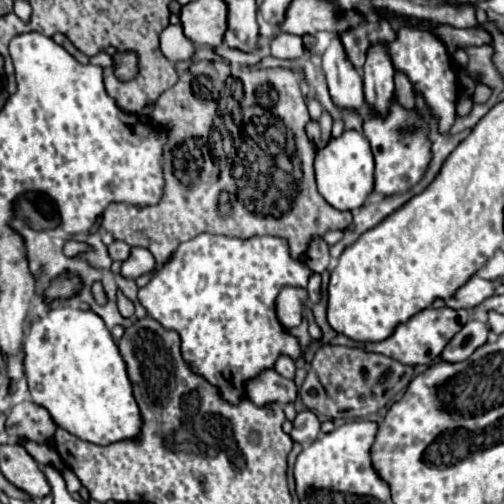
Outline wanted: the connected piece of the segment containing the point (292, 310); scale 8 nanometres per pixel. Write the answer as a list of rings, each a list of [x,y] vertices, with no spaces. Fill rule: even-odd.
[[[283,288],[275,300],[277,318],[285,328],[295,328],[301,324],[303,304],[307,300],[307,290],[301,288]]]

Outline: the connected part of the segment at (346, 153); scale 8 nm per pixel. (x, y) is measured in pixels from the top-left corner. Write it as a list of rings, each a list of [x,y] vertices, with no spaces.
[[[355,130],[343,132],[341,138],[337,140],[331,138],[331,142],[325,148],[317,150],[317,158],[315,158],[317,188],[321,196],[337,210],[361,208],[373,192],[373,174],[375,174],[373,152],[367,138],[361,132]]]

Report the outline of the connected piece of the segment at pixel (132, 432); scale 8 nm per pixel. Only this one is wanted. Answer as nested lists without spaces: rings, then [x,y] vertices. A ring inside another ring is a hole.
[[[61,306],[61,308],[51,308],[45,316],[37,318],[31,328],[29,328],[29,334],[25,338],[25,376],[27,376],[27,382],[29,382],[29,392],[33,396],[33,402],[47,408],[51,418],[55,420],[55,424],[59,428],[65,428],[67,432],[75,434],[77,438],[81,440],[87,440],[87,442],[93,442],[93,444],[99,444],[99,446],[107,446],[107,444],[113,444],[113,442],[123,442],[123,440],[137,440],[141,438],[141,410],[133,398],[133,386],[127,378],[127,366],[125,366],[125,360],[121,358],[121,352],[117,350],[117,344],[113,342],[113,336],[111,332],[107,330],[103,318],[99,314],[95,314],[93,310],[77,310],[77,308],[69,308],[69,306]]]

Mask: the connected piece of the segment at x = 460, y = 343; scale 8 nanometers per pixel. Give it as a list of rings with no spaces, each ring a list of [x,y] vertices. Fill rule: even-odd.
[[[479,320],[467,322],[461,328],[461,332],[457,332],[451,338],[451,342],[443,350],[441,358],[447,360],[447,362],[461,362],[461,360],[469,358],[479,346],[483,346],[487,342],[487,334],[489,334],[487,324],[483,324]]]

